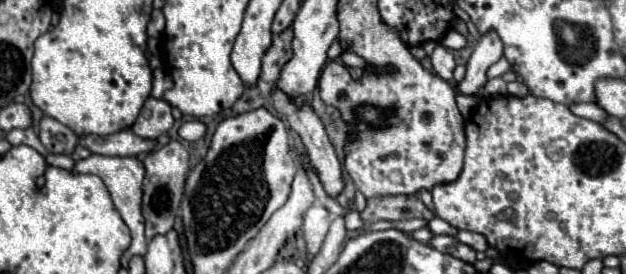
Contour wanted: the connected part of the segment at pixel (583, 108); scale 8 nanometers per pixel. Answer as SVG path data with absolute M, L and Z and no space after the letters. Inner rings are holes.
M572 103L568 107L570 107L570 111L574 115L590 119L590 121L596 121L596 123L600 123L600 121L606 119L606 111L600 105L596 105L596 103Z

